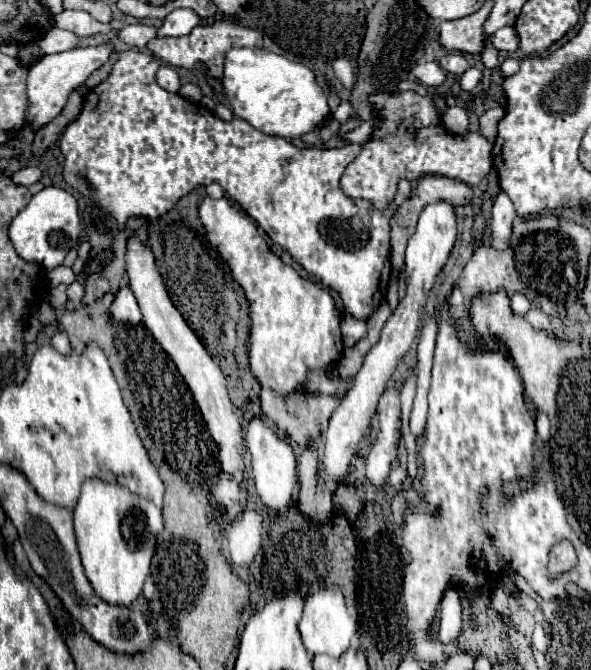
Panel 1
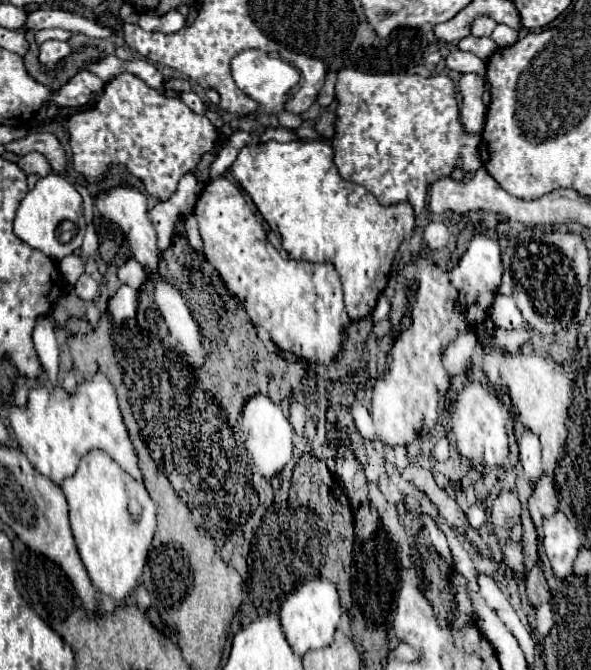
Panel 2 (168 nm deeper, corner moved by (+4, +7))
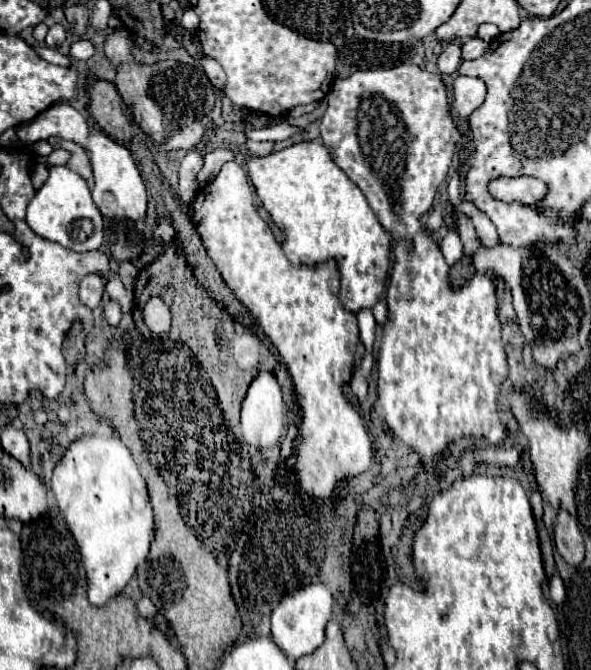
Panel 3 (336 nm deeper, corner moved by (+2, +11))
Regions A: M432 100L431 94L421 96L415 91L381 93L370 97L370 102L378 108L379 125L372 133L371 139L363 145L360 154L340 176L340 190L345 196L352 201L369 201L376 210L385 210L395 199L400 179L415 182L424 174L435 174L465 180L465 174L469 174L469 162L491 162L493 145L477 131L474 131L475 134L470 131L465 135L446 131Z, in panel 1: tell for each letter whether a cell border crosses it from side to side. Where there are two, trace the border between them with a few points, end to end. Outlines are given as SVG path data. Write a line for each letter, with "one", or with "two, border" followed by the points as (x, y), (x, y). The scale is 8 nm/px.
A: one

